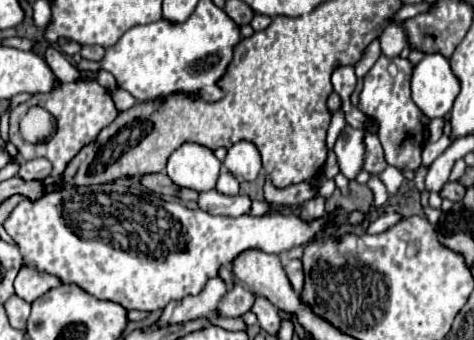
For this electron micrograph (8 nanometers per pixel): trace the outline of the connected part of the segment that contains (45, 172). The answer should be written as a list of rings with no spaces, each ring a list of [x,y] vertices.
[[[32,159],[32,161],[26,161],[22,163],[20,167],[20,177],[30,181],[30,179],[44,179],[52,173],[52,163],[48,159]]]

